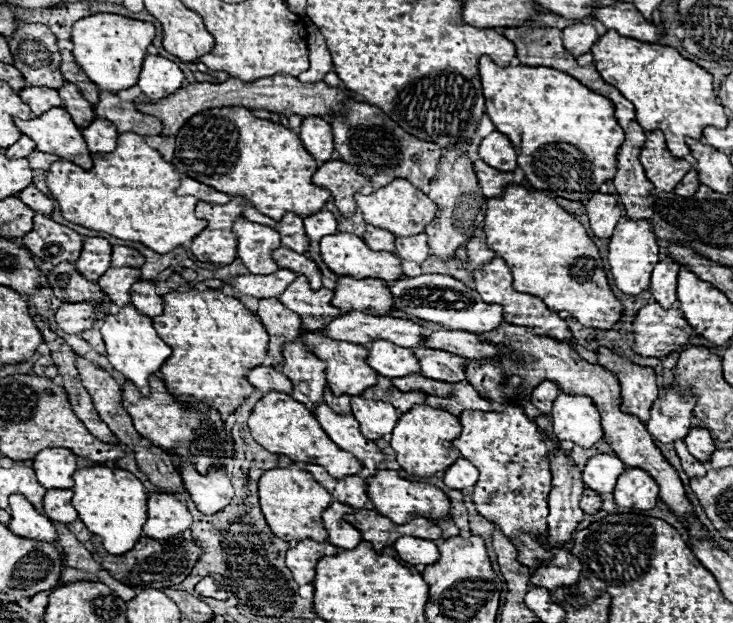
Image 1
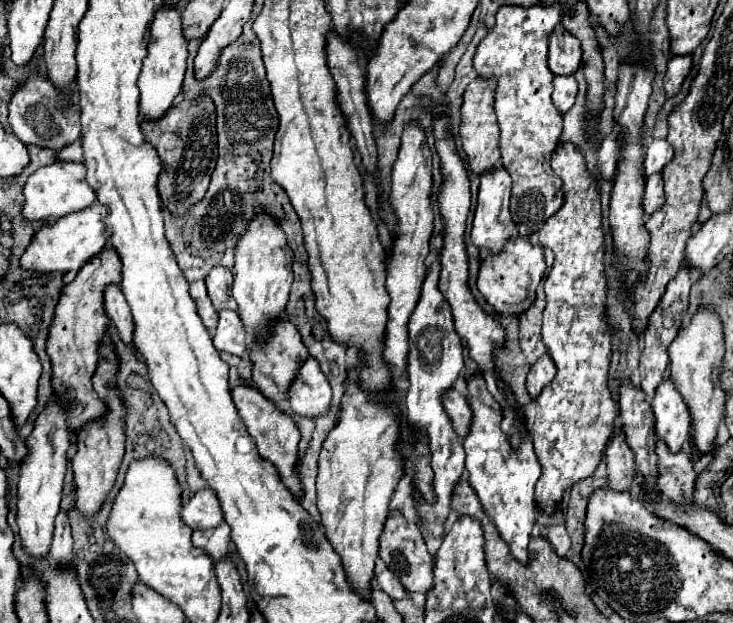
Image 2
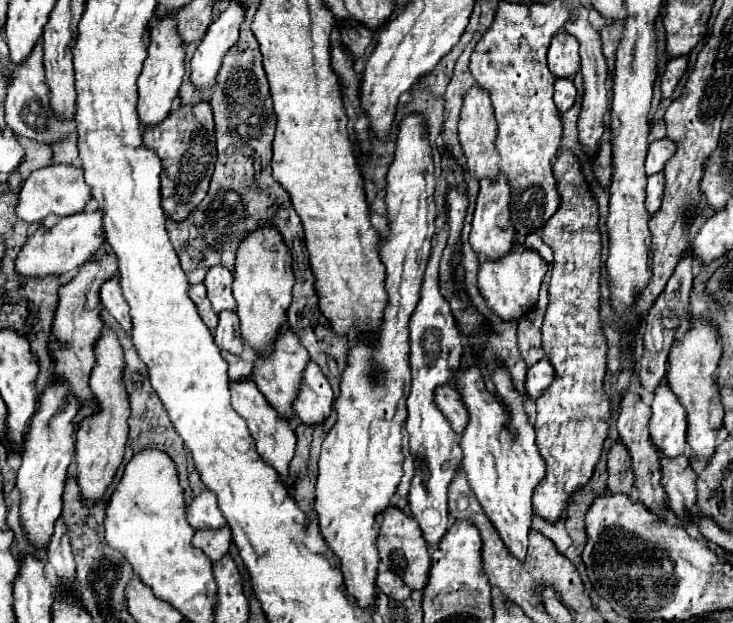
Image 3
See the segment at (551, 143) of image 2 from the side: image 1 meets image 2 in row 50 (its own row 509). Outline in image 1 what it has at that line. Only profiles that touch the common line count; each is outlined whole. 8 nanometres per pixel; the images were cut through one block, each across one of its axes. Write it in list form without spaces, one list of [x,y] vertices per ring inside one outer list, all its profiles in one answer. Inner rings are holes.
[[[508,406],[500,414],[466,410],[460,416],[460,424],[462,434],[452,444],[480,470],[480,478],[472,494],[478,514],[494,522],[512,540],[522,534],[534,536],[536,542],[544,546],[548,562],[552,558],[550,546],[546,546],[546,540],[538,540],[538,536],[546,536],[547,532],[546,502],[552,488],[548,456],[554,450],[554,442],[542,440],[536,422],[530,420],[518,406]]]

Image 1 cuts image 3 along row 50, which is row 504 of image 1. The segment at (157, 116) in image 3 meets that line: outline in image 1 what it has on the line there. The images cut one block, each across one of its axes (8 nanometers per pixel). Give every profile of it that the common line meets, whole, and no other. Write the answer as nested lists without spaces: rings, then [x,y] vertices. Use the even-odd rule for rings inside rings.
[[[172,494],[148,496],[148,518],[144,522],[144,534],[154,540],[166,540],[182,534],[192,524],[192,516],[184,502]]]

